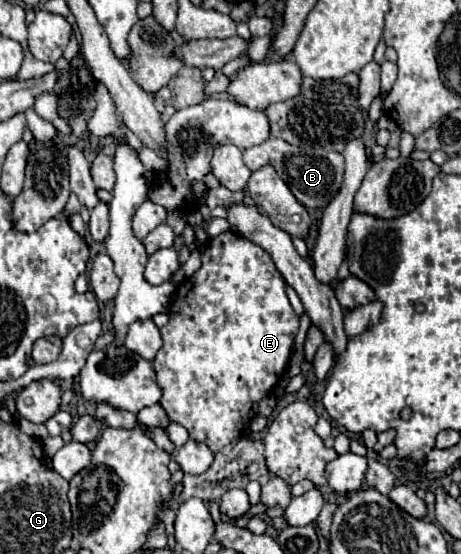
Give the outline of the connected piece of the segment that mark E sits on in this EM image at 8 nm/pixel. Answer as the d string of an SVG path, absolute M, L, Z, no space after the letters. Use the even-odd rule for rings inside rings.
M231 229L221 233L219 237L211 239L205 249L201 251L201 267L197 273L193 273L187 281L183 281L179 287L177 287L177 297L169 309L169 323L161 329L161 337L163 337L163 345L159 349L159 353L155 355L153 359L153 367L157 369L157 381L163 389L163 399L161 399L161 407L169 413L171 421L183 425L187 431L189 431L189 437L193 441L201 441L201 443L207 443L209 449L213 451L219 451L223 449L225 445L233 443L235 439L239 439L243 435L243 431L249 427L251 419L257 415L257 403L267 397L267 393L281 381L281 377L285 375L287 371L287 363L289 363L289 357L291 357L291 347L293 347L293 339L295 339L295 333L299 329L299 317L295 315L291 303L289 303L289 297L285 293L285 279L281 277L281 273L275 269L275 263L271 259L271 255L267 251L263 251L259 245L251 243L249 239L245 237L239 237L235 235Z

